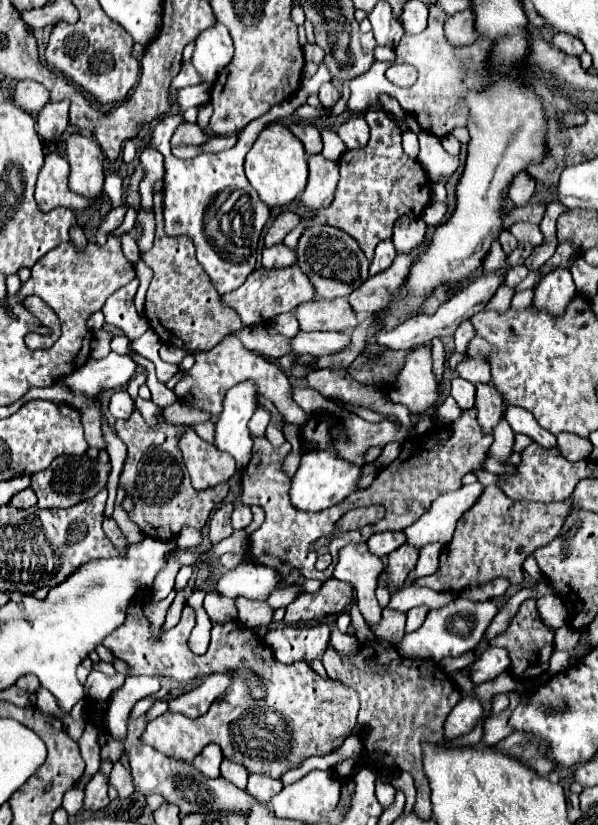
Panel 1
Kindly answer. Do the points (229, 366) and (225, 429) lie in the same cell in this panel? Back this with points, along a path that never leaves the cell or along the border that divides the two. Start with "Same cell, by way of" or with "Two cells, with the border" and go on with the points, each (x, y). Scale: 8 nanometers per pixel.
Two cells, with the border (215, 419), (224, 410), (224, 398), (230, 388), (241, 384), (243, 381), (251, 381), (255, 382), (259, 395)

